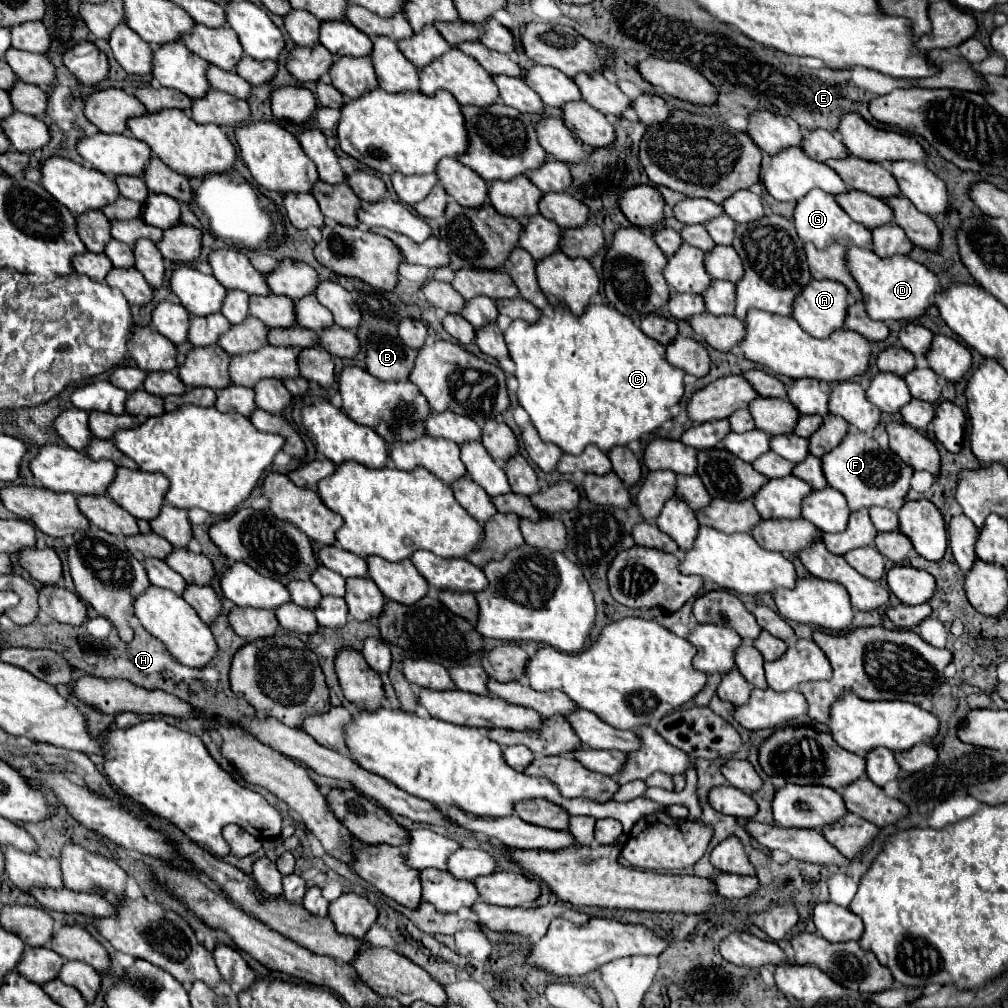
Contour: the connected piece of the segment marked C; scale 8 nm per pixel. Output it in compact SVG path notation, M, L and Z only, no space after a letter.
M590 304L582 316L574 316L566 306L554 306L552 308L552 314L546 316L542 314L540 320L536 320L534 324L528 324L524 320L512 320L510 326L504 330L504 340L506 340L506 346L508 346L508 352L510 352L510 358L514 360L516 364L516 380L518 380L518 390L516 390L516 396L518 396L518 402L520 406L528 412L534 428L538 430L540 438L544 442L552 442L556 444L562 452L568 452L568 454L576 454L576 452L582 452L588 444L596 444L602 452L608 452L612 446L626 446L628 442L632 440L638 440L642 438L644 434L650 434L654 432L658 426L662 426L664 422L670 420L670 412L668 408L678 404L684 396L684 370L680 368L674 368L668 360L666 360L666 348L648 338L628 316L620 314L618 310L606 306L606 304Z

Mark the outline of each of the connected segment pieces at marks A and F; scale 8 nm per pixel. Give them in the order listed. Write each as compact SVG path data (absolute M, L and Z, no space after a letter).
M810 280L792 304L792 318L802 330L826 338L844 326L846 288L836 280Z
M850 430L844 440L826 452L822 458L822 472L828 482L828 486L840 490L844 498L848 500L848 508L872 508L872 506L884 506L894 512L898 512L904 506L904 498L910 490L910 478L914 474L912 466L900 460L890 448L882 448L872 436Z

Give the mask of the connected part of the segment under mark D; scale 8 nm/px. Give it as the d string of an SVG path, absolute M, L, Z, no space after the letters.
M850 246L846 248L846 266L860 288L862 304L866 306L866 312L872 320L912 322L914 318L926 312L926 308L930 306L928 298L932 298L940 290L938 278L928 268L924 268L908 256L898 254L880 258L870 248Z

